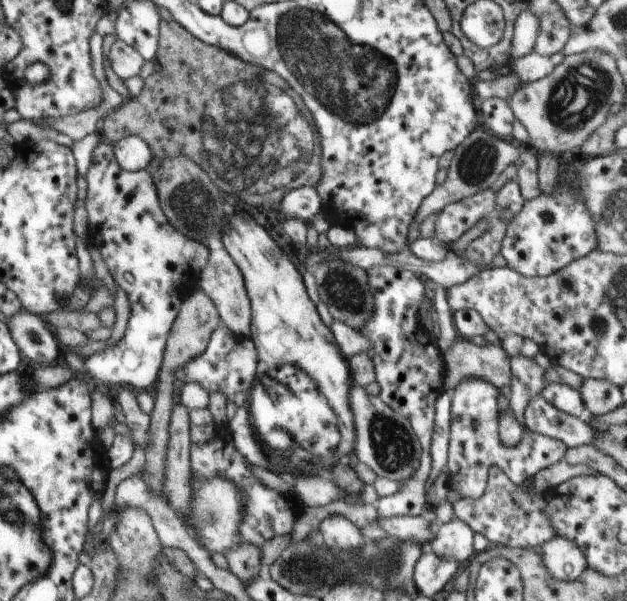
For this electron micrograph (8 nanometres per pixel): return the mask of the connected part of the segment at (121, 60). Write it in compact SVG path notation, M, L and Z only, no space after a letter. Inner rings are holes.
M118 39L110 46L107 61L111 71L124 80L139 73L144 57L127 42Z

